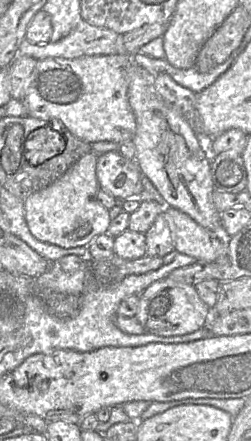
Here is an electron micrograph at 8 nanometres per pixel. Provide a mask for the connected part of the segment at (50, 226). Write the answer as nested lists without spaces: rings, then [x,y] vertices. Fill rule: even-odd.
[[[94,151],[81,157],[59,179],[49,186],[28,196],[24,201],[25,218],[29,230],[38,240],[56,244],[63,248],[88,245],[95,237],[108,231],[109,210],[98,199],[100,188],[96,175],[98,155]]]

